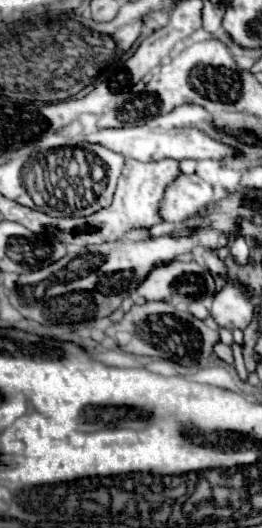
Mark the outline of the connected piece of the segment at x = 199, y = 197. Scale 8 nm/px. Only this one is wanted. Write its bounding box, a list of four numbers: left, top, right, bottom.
[160,175,214,223]

